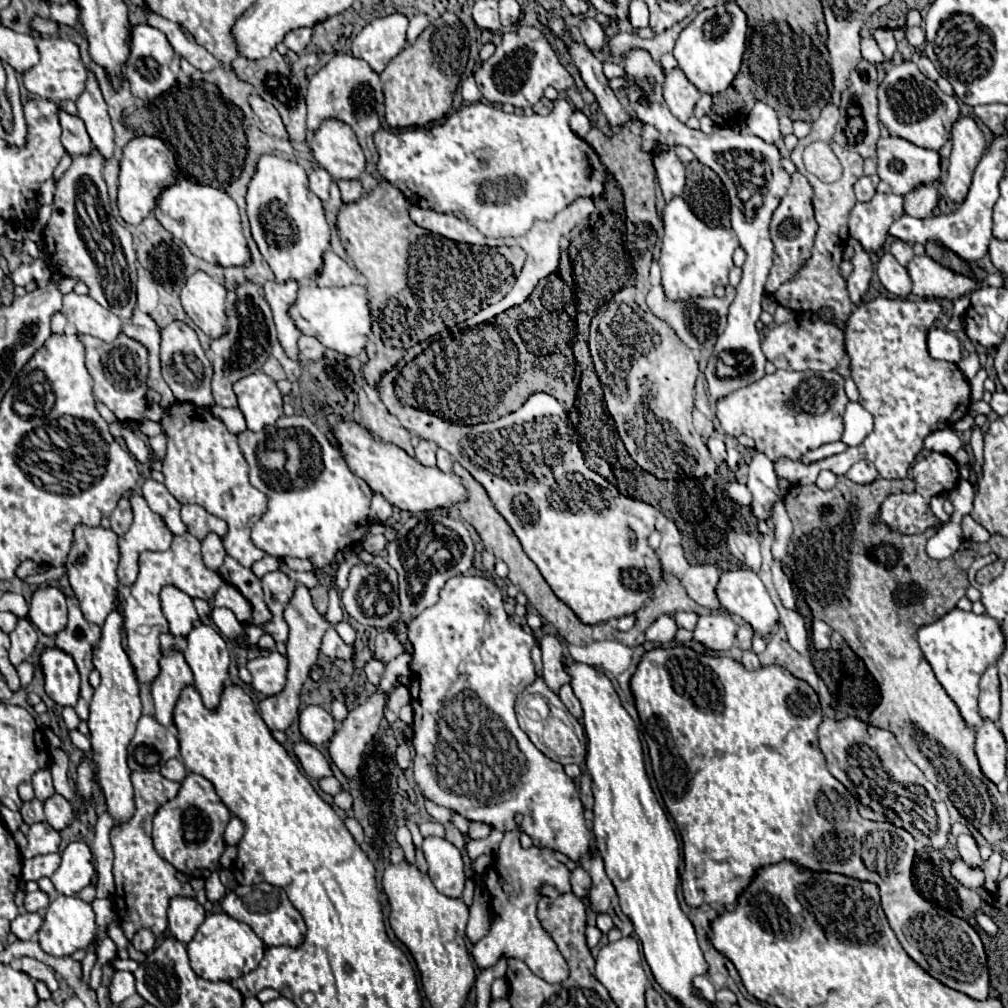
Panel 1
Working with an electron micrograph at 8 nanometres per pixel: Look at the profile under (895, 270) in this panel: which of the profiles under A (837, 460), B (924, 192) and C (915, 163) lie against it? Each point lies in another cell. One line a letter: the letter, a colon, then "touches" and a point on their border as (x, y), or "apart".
A: touches (897, 296)
B: apart
C: apart

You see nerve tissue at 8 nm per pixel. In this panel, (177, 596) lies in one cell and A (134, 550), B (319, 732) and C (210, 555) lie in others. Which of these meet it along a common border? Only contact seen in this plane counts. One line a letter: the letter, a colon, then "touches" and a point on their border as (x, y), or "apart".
A: apart
B: apart
C: apart

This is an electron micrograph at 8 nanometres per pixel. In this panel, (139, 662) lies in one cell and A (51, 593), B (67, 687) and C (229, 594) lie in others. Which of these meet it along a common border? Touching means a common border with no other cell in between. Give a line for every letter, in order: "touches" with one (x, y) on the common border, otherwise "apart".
A: apart
B: apart
C: touches (216, 591)

